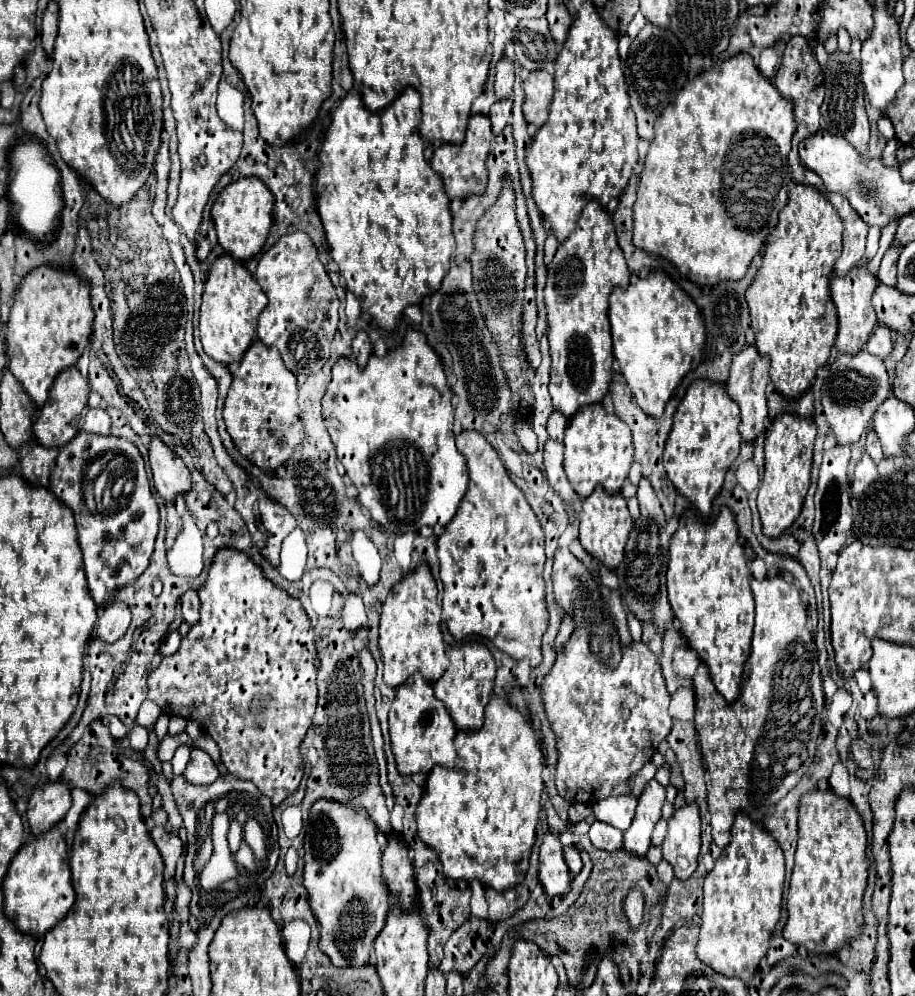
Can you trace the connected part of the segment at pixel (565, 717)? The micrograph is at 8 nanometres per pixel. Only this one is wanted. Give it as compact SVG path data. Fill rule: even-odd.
M591 623L577 627L565 641L563 651L557 653L551 671L541 683L541 699L557 739L555 785L559 795L571 803L595 803L611 795L629 793L629 781L651 761L657 745L673 727L673 719L667 713L671 697L665 689L659 657L643 641L631 641L627 647L621 647L621 661L615 667L605 665L603 657L591 651Z

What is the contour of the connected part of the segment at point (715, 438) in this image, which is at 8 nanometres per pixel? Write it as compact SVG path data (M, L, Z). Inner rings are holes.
M695 381L687 389L683 401L679 403L679 407L673 415L673 429L667 437L667 445L665 445L665 453L663 453L665 471L667 471L667 477L671 479L671 483L675 485L677 493L687 497L697 507L697 511L701 515L711 513L711 503L713 503L715 495L719 493L719 489L725 481L725 473L739 455L741 435L739 435L737 427L739 427L739 407L737 407L737 403L733 403L725 385L717 385L717 383L709 383L709 381Z

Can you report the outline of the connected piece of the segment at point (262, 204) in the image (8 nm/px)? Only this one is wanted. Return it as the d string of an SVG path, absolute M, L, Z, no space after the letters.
M239 177L219 193L217 201L213 203L211 217L219 237L219 245L227 255L237 261L249 261L261 251L273 223L273 203L273 193L257 177Z

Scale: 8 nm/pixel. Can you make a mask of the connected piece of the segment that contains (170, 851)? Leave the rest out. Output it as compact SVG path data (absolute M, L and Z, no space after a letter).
M153 827L149 831L153 843L157 845L161 857L163 857L163 863L165 863L165 879L173 879L175 875L175 865L177 865L177 859L181 857L181 851L183 851L183 845L181 845L181 839L169 831L165 831L163 827Z

